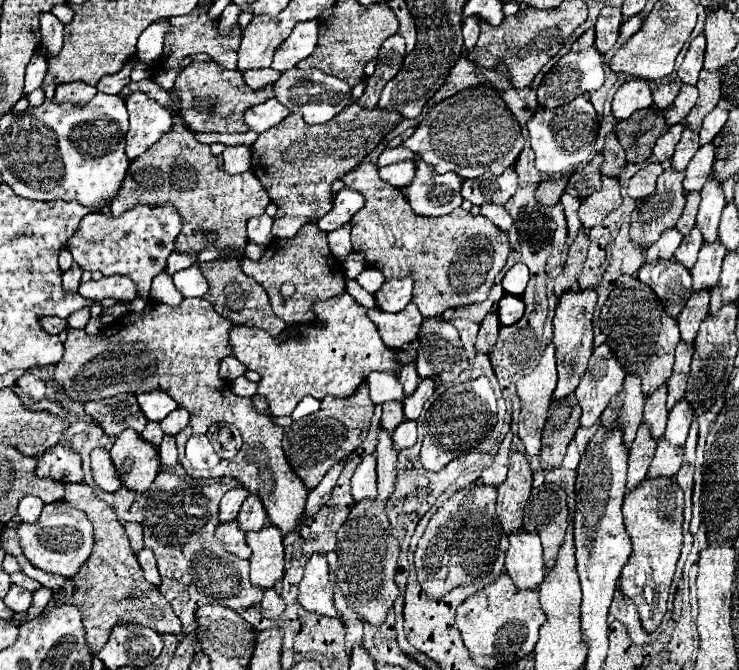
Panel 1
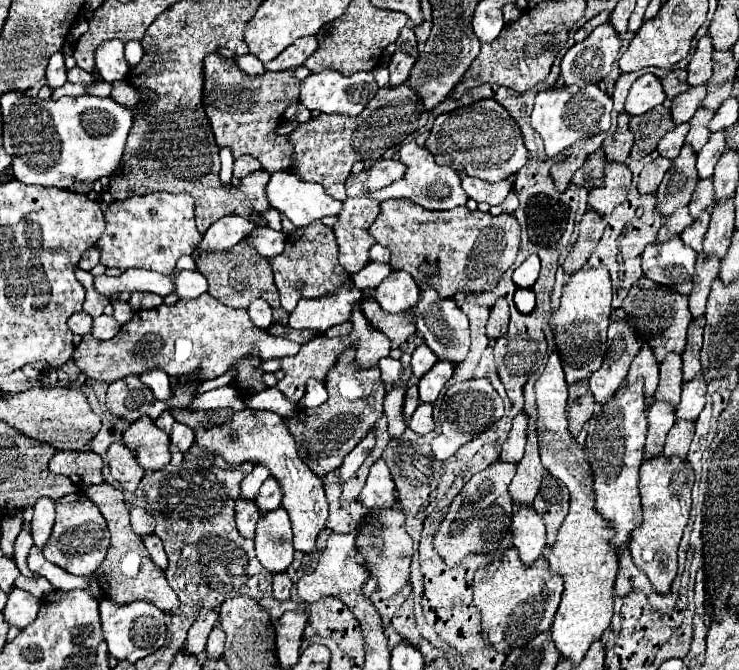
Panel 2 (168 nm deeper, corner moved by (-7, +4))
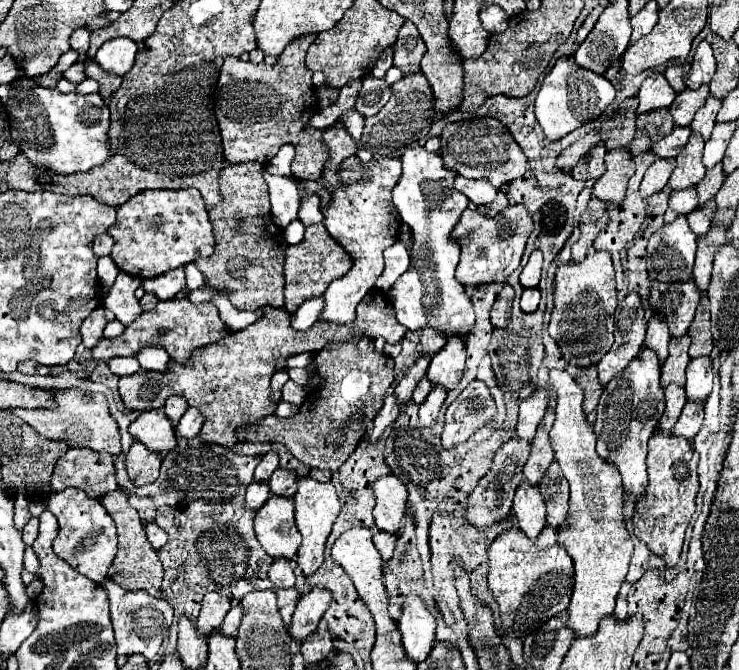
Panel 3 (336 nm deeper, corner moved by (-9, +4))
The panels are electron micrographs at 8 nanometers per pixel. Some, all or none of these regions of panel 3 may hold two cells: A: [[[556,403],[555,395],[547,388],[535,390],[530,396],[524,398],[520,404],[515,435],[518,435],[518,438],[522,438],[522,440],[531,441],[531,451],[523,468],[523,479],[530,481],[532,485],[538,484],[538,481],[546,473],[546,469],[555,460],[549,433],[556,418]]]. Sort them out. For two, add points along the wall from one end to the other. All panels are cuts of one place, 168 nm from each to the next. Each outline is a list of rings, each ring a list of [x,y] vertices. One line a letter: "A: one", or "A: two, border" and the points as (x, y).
A: two, border (552, 394), (548, 398), (547, 407), (531, 441)

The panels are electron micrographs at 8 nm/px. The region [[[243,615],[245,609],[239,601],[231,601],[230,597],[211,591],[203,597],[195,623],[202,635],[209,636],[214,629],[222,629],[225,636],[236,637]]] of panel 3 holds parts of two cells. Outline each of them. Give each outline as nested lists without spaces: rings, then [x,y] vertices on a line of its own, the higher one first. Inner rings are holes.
[[[206,592],[201,603],[201,610],[196,618],[196,626],[202,635],[209,636],[214,629],[221,629],[224,617],[228,614],[231,598],[222,596],[222,593]]]
[[[231,601],[231,604],[232,607],[230,607],[226,617],[224,617],[221,629],[225,636],[236,637],[243,615],[245,615],[245,609],[240,605],[239,601]]]

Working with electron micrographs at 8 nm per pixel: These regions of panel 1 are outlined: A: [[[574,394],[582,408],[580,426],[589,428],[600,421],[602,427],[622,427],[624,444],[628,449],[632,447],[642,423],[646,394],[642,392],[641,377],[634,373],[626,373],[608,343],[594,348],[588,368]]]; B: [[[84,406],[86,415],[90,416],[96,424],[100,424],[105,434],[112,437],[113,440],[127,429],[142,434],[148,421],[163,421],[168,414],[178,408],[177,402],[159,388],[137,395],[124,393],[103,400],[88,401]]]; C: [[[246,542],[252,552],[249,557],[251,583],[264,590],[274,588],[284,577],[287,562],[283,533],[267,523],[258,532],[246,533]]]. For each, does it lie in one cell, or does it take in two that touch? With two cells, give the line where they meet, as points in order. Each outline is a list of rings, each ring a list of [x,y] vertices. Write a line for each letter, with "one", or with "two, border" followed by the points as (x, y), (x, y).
A: two, border (626, 373), (620, 390), (606, 404), (599, 417), (600, 420)
B: two, border (136, 395), (137, 403), (148, 420)
C: one

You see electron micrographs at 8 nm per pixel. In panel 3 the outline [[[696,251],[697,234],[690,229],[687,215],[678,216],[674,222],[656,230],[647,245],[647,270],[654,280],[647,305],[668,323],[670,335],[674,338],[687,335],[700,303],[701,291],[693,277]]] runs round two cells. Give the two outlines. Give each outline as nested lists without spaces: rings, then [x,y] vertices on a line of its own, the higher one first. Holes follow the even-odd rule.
[[[687,215],[678,216],[674,222],[665,224],[656,230],[647,245],[647,270],[651,279],[672,283],[686,281],[693,277],[695,253],[697,251],[697,234],[692,232]]]
[[[694,277],[672,283],[654,280],[647,305],[668,323],[672,337],[682,338],[694,321],[700,297],[701,291],[696,287]]]

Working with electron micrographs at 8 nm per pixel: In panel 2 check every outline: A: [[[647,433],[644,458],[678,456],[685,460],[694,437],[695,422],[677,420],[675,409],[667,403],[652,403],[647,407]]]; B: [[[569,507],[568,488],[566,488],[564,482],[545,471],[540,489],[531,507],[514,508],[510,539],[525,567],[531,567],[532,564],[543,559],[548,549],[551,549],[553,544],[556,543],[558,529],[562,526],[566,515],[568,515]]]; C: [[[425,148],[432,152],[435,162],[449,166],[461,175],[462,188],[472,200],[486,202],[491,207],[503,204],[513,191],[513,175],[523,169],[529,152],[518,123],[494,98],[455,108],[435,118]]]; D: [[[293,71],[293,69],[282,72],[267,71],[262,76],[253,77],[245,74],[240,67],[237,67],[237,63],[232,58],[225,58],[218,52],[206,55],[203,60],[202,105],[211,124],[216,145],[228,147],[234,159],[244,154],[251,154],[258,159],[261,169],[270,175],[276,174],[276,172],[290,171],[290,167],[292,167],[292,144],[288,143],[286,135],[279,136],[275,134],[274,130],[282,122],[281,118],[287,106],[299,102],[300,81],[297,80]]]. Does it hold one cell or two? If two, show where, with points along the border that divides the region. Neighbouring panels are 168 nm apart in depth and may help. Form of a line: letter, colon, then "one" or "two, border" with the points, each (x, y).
A: two, border (676, 419), (667, 431), (662, 454)
B: two, border (531, 507), (543, 522), (546, 531), (546, 546), (548, 548)
C: two, border (461, 175), (477, 176), (491, 182), (500, 181), (505, 177), (511, 178)
D: one

